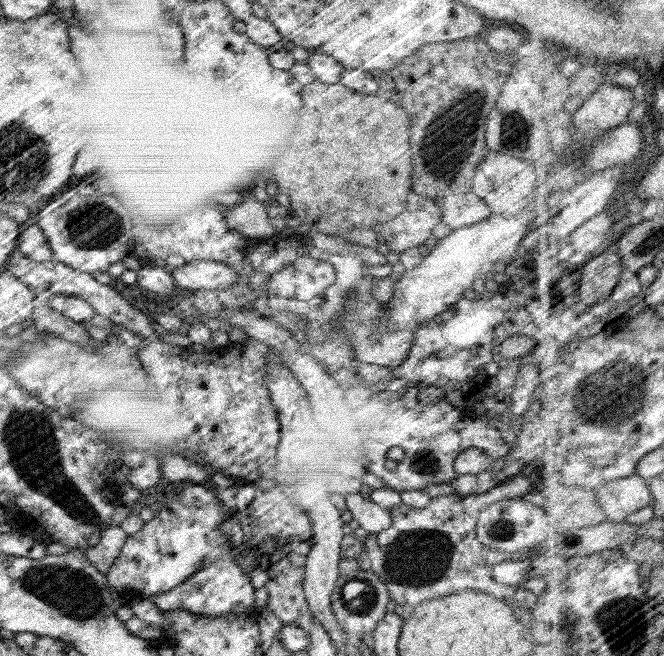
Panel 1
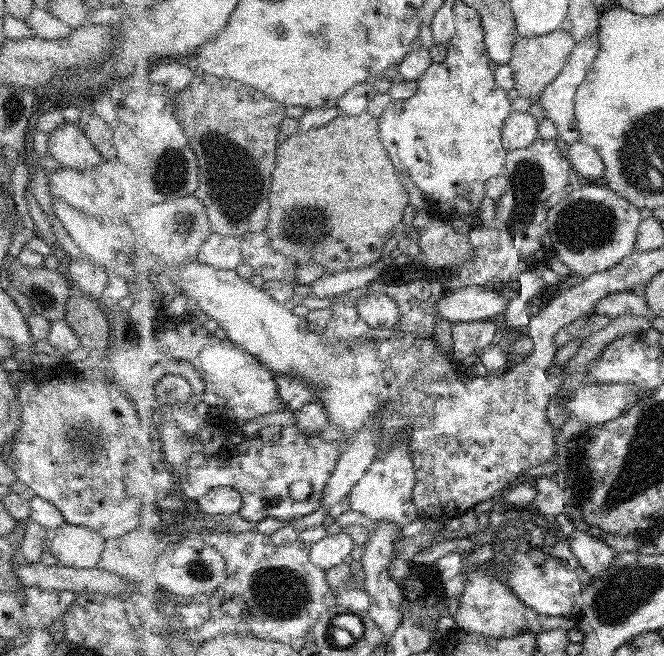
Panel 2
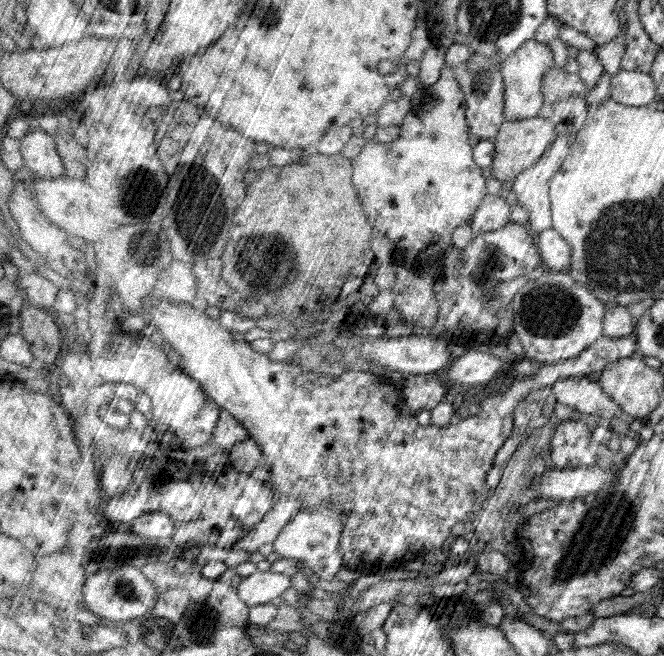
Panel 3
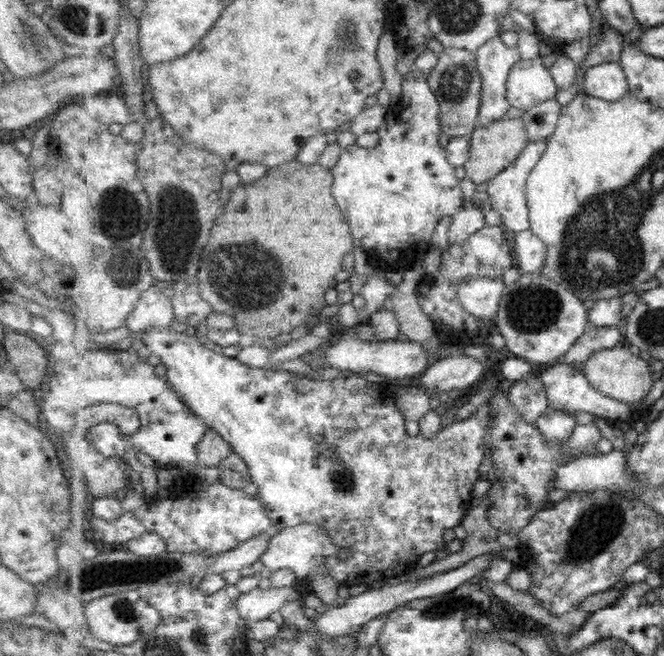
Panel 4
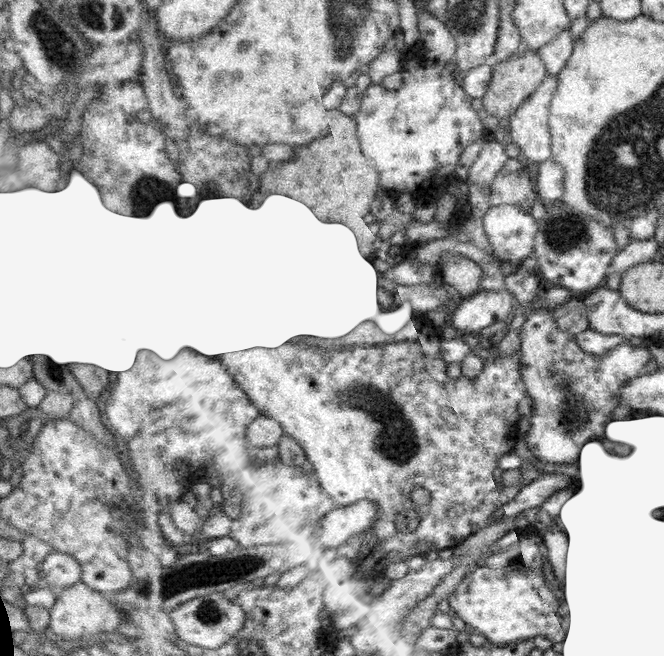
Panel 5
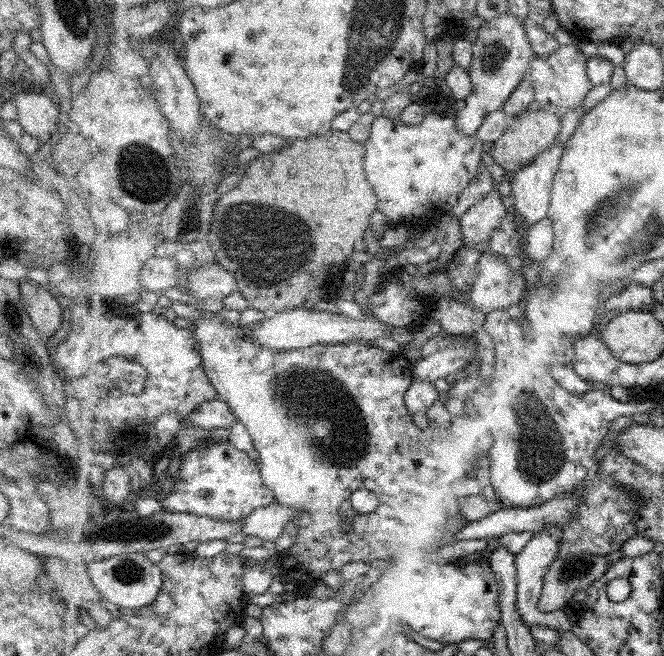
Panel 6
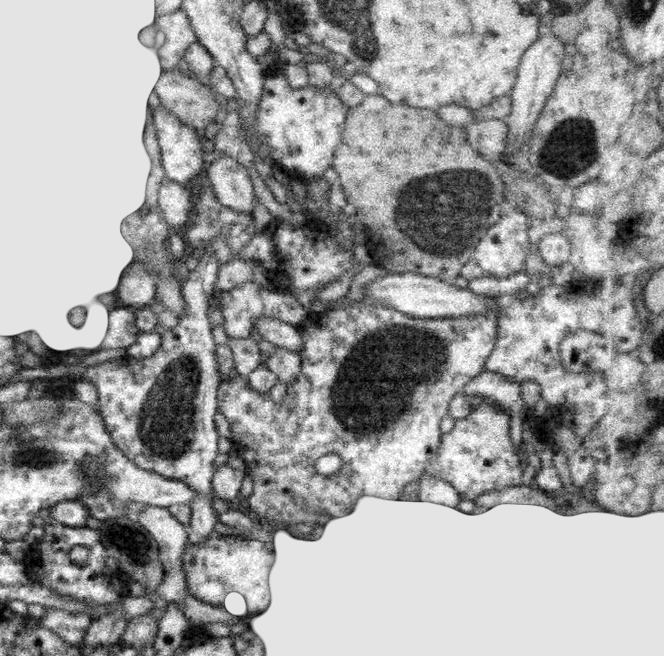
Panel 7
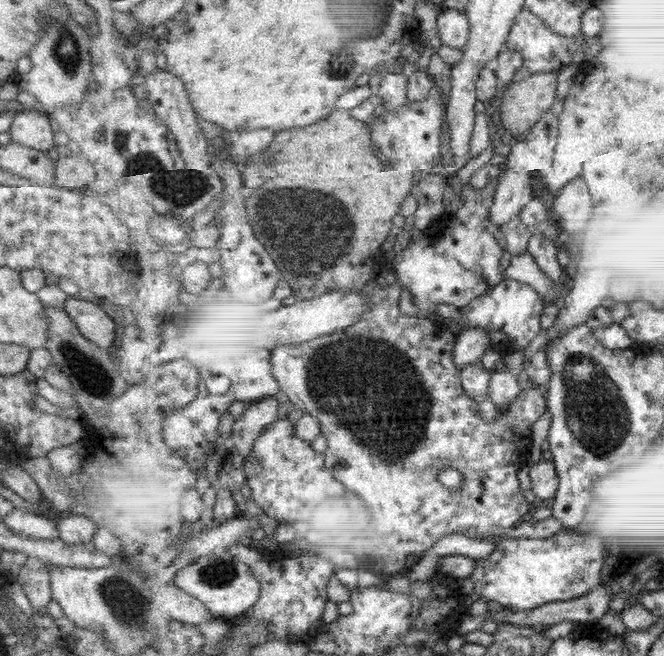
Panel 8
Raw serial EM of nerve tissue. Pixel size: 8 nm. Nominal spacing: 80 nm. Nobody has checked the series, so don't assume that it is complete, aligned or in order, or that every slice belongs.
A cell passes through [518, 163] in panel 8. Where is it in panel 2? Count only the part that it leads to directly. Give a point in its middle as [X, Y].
[559, 101]

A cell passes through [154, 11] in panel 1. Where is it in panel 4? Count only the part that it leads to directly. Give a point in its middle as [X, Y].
[495, 60]

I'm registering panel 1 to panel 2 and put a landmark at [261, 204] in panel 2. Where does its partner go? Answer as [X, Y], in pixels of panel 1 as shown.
[422, 168]

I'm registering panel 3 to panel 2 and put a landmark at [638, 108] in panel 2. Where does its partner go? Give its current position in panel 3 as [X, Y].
[613, 199]

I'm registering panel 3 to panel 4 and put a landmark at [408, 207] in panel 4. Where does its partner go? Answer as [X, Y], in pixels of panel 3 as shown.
[432, 204]

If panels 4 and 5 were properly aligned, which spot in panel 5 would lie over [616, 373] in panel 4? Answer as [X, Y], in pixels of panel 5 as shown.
[652, 291]

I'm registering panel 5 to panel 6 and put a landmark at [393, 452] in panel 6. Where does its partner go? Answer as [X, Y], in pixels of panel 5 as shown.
[443, 442]

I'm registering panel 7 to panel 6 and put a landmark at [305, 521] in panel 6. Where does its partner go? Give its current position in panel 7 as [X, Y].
[389, 486]

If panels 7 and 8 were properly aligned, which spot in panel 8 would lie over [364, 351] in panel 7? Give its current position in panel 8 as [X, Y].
[397, 361]

